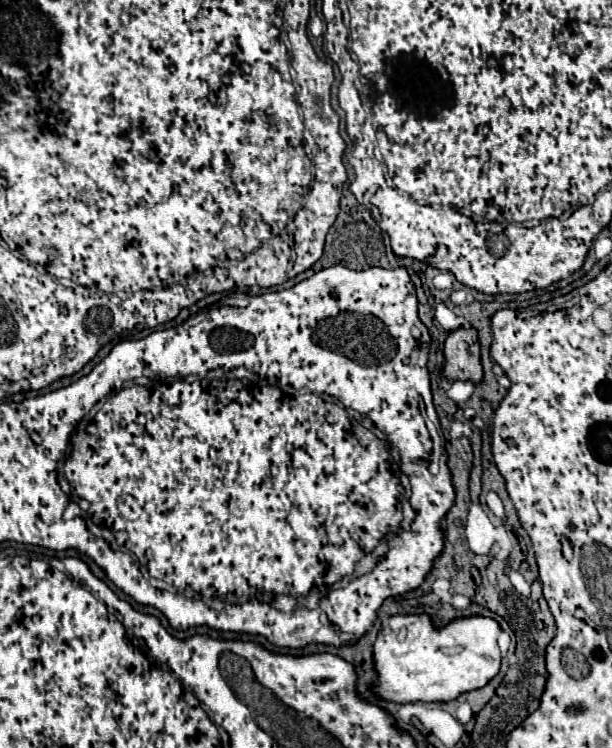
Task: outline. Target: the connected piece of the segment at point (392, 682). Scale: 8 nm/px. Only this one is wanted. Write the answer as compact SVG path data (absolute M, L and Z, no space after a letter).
M429 614L393 616L383 622L383 628L375 642L377 684L373 692L385 700L407 704L407 702L449 702L455 700L459 694L483 688L491 678L497 676L501 666L501 652L497 646L499 634L501 634L499 624L483 616L457 618L445 628L435 628Z

